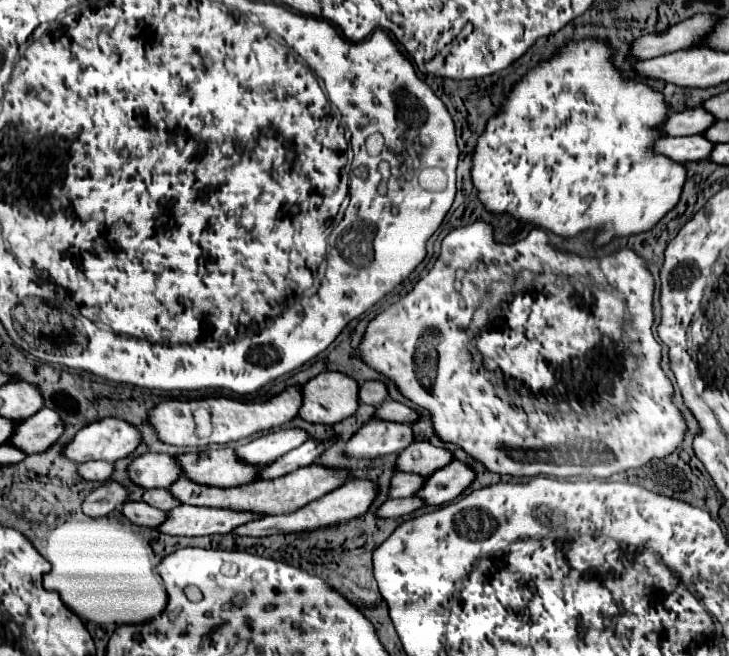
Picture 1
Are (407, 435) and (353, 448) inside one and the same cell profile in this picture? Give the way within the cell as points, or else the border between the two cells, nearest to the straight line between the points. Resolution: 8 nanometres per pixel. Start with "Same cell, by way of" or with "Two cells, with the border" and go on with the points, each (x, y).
Same cell, by way of (400, 445), (380, 449)

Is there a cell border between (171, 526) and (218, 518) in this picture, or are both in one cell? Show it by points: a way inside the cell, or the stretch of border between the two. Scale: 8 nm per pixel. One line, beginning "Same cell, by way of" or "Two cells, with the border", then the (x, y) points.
Same cell, by way of (180, 520)

